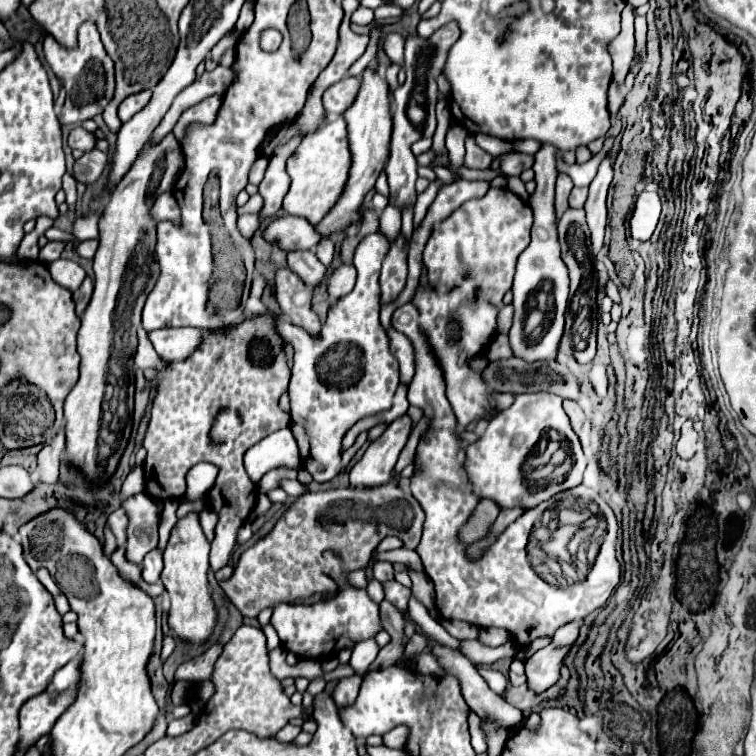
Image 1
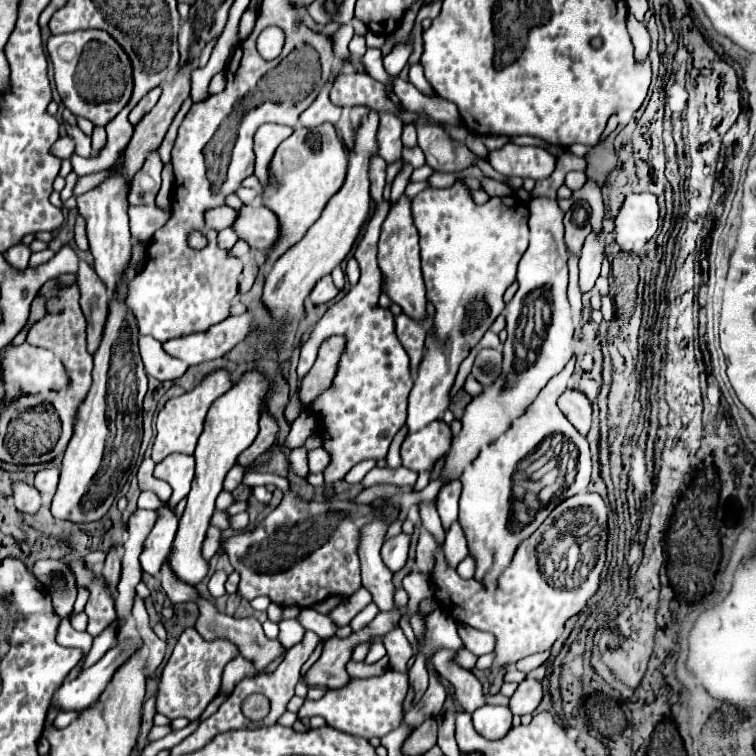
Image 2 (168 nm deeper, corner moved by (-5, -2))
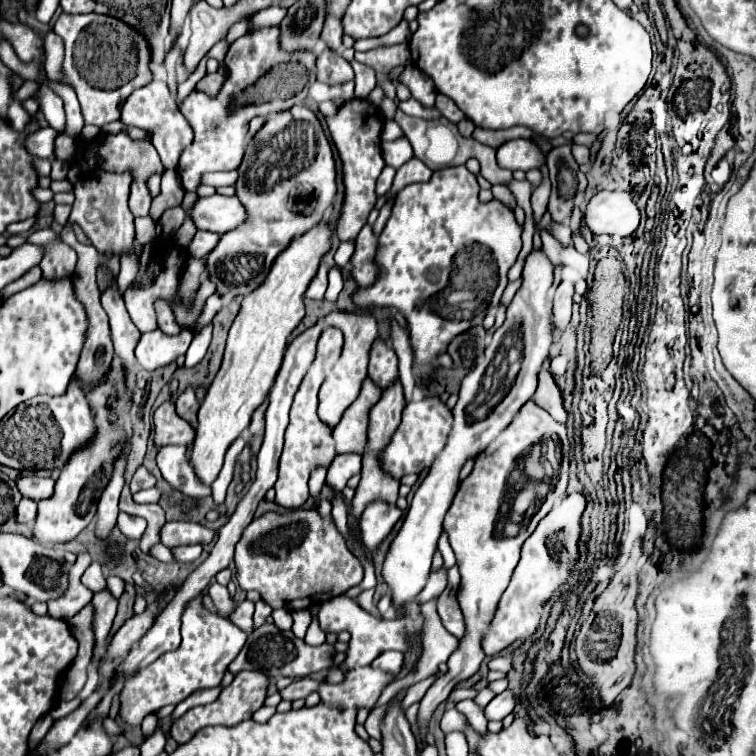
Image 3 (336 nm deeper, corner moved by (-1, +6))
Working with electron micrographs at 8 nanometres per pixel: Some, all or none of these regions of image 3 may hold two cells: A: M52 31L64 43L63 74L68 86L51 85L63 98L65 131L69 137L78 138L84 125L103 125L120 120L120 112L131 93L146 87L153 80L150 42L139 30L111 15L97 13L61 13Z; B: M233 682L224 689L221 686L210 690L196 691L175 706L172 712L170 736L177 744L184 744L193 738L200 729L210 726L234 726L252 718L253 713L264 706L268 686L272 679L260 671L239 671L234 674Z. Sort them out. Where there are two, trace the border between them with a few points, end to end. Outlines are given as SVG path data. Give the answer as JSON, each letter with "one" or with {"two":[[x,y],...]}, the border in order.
{"A":{"two":[[70,87],[76,95],[82,121],[85,124]]},"B":{"two":[[222,689],[215,700],[193,706],[172,720]]}}

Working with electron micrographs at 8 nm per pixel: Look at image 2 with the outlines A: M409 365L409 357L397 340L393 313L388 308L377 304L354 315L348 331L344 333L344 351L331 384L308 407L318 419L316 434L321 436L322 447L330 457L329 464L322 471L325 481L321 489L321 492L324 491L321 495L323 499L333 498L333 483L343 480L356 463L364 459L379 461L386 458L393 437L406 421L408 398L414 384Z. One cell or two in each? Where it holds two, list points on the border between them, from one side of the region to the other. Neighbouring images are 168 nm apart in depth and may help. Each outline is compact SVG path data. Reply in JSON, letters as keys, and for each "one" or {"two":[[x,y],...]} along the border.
{"A":"one"}

